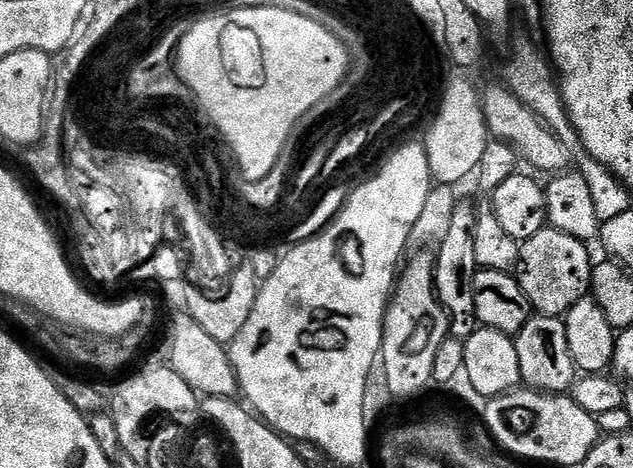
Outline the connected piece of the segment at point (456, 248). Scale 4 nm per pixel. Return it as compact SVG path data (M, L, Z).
M458 201L452 213L451 228L435 250L435 269L433 279L437 285L437 295L443 308L449 314L449 328L454 338L470 338L479 329L475 312L475 276L478 264L475 260L475 224L477 223L476 205Z

